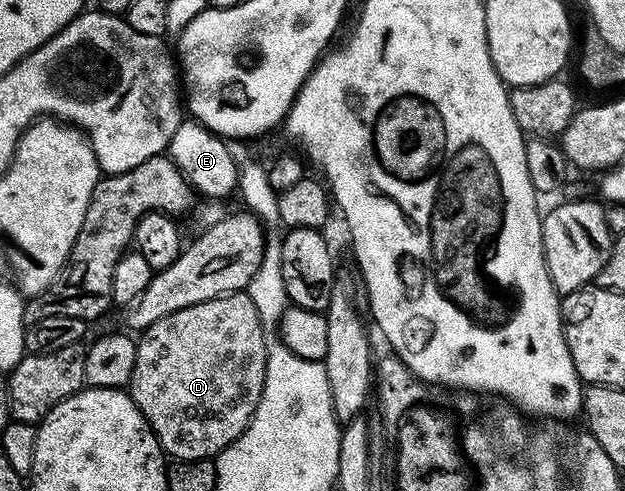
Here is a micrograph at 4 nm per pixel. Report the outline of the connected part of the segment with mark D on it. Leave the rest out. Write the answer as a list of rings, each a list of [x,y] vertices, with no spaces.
[[[242,291],[231,292],[227,296],[218,296],[209,302],[197,302],[193,306],[185,306],[181,310],[161,318],[142,333],[143,341],[140,339],[135,349],[135,365],[131,375],[129,395],[141,410],[143,417],[149,422],[149,426],[155,432],[155,437],[159,439],[159,445],[163,447],[163,451],[168,457],[176,460],[210,460],[218,456],[221,450],[229,447],[244,432],[255,412],[255,407],[259,404],[259,399],[263,397],[269,347],[269,340],[263,337],[263,331],[265,331],[265,325],[262,318],[259,317],[258,306],[246,291]]]

